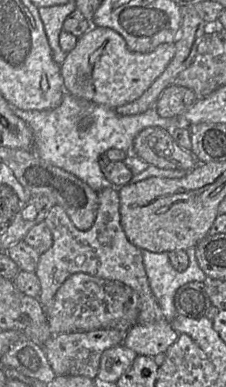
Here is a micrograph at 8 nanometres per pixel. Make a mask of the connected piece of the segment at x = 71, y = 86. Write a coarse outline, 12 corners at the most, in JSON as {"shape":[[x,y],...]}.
{"shape":[[92,26],[61,65],[65,92],[116,109],[164,72],[173,43],[133,52]]}

